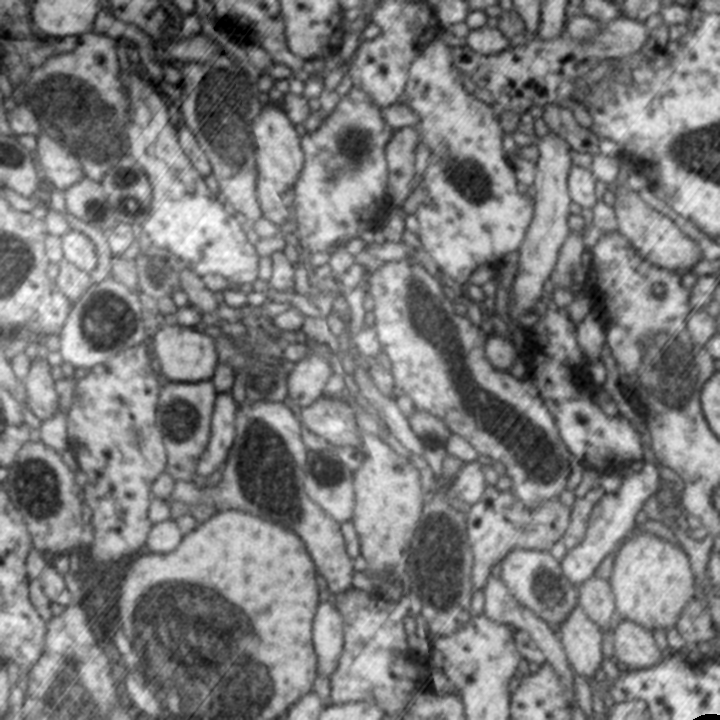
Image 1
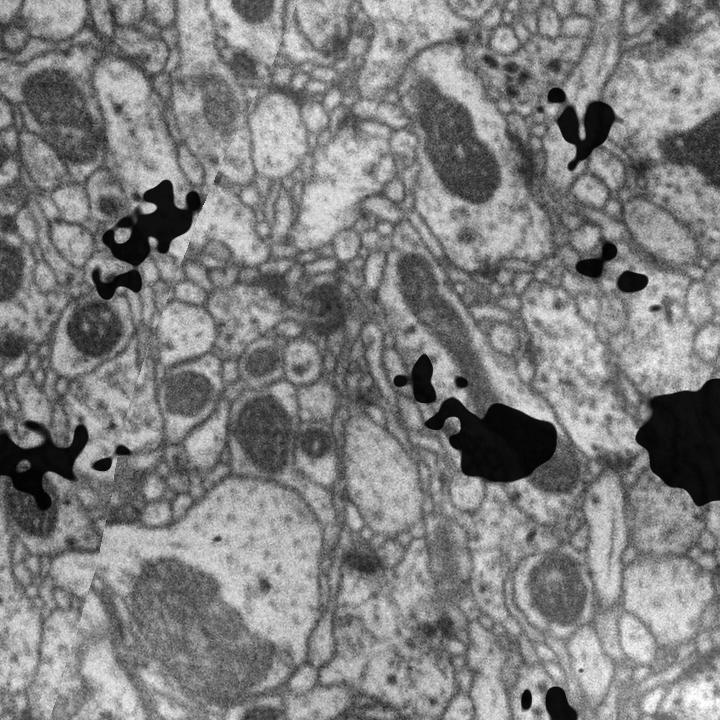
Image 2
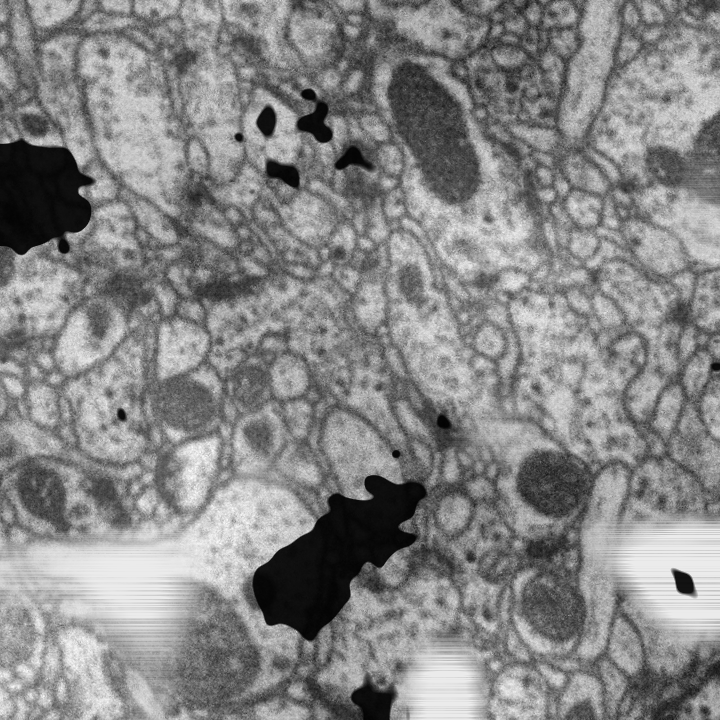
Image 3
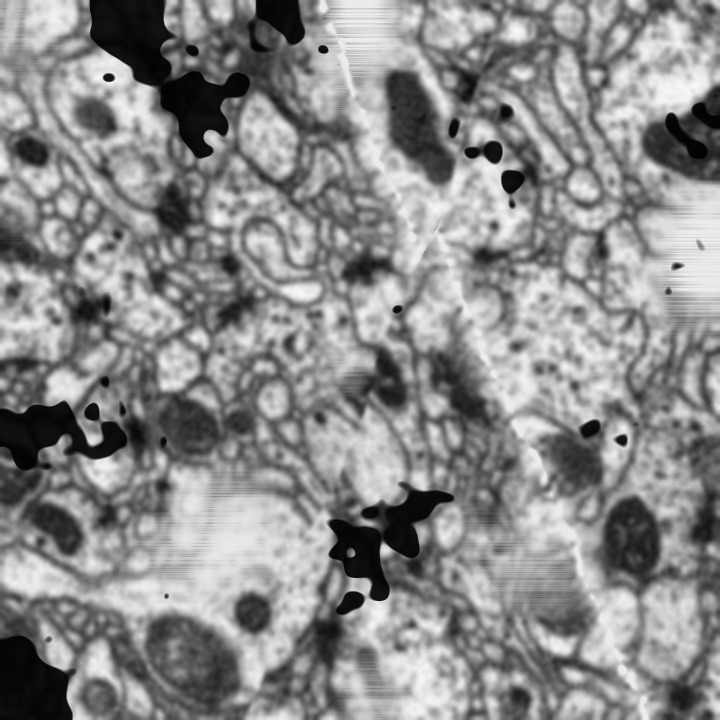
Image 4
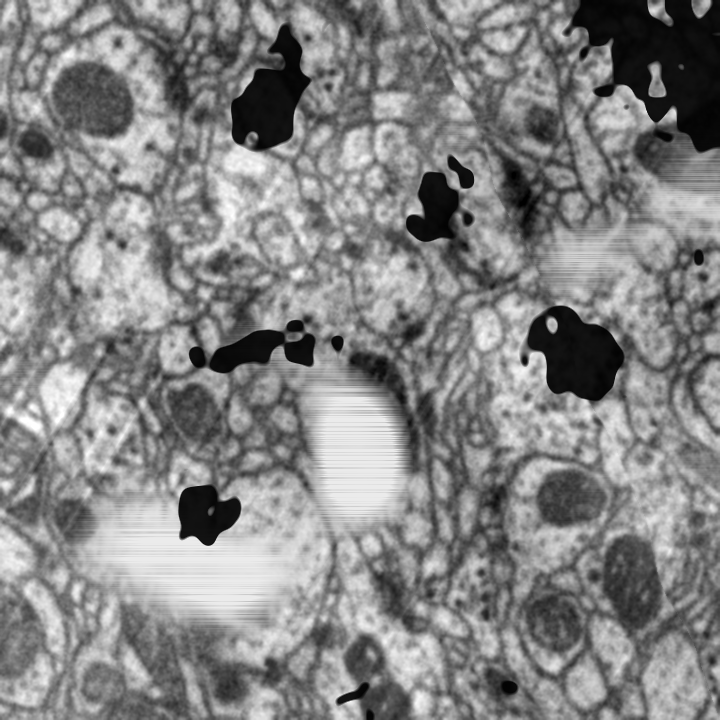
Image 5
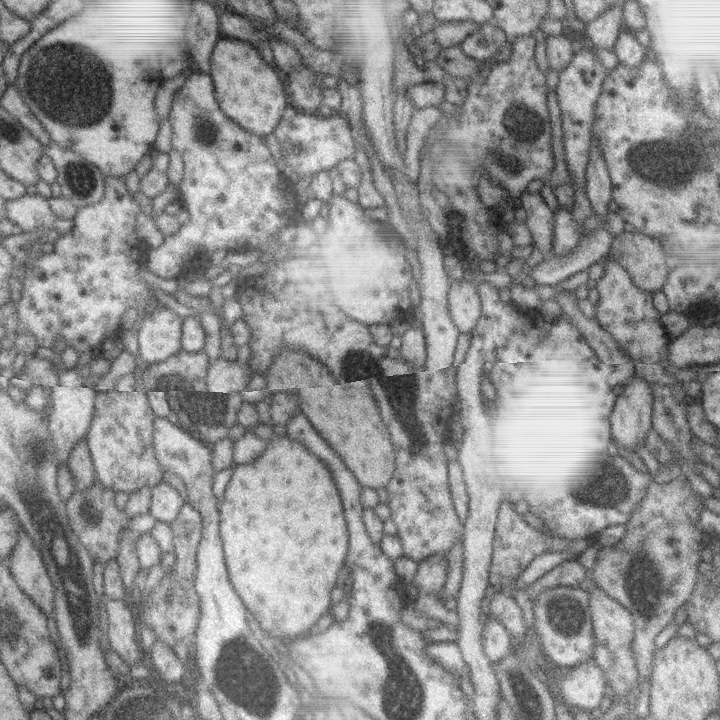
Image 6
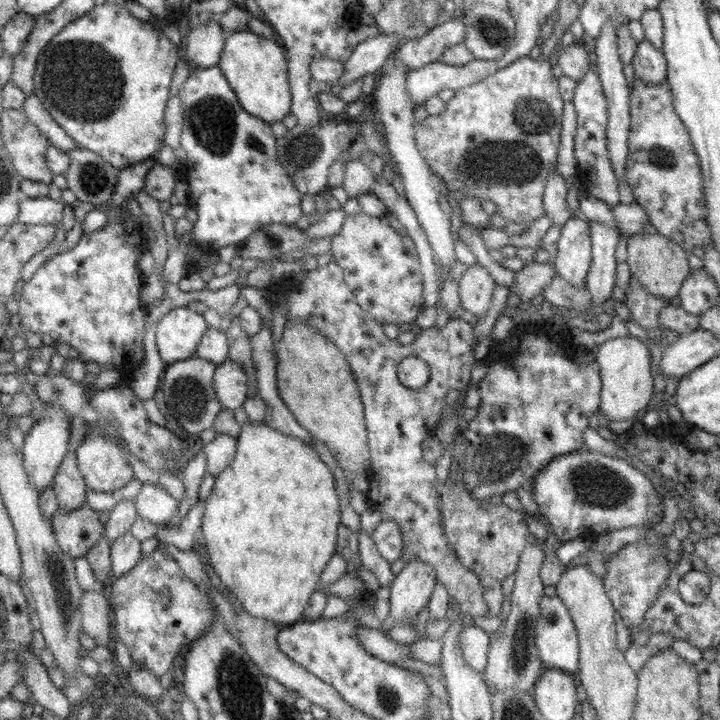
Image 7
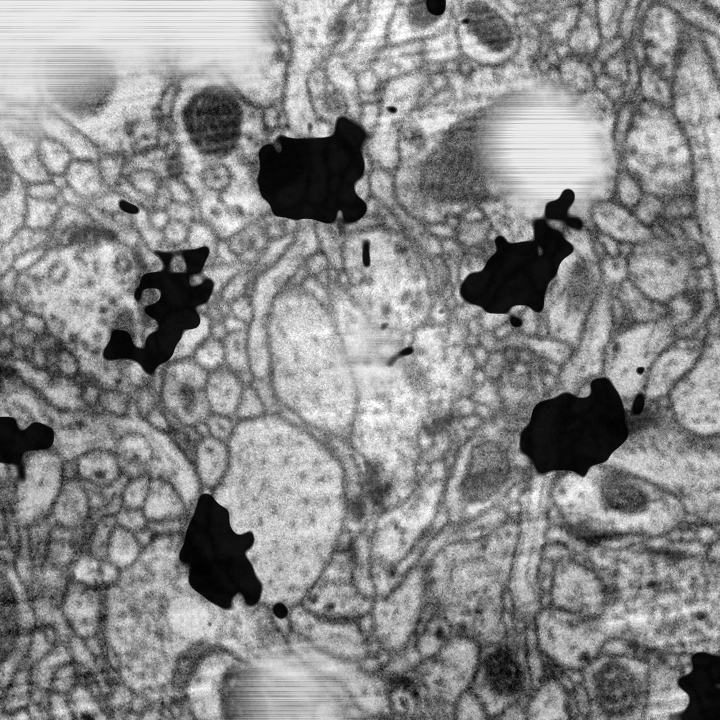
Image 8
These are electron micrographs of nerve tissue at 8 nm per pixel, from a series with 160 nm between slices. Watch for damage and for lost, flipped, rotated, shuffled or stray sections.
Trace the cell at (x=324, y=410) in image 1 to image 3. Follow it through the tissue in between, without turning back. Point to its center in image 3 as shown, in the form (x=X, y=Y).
(x=299, y=412)

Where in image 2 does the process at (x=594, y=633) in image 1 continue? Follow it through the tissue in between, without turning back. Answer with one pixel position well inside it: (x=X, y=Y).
(x=594, y=672)

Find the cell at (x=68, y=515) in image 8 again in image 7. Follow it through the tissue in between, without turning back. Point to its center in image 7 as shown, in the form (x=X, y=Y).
(x=71, y=490)

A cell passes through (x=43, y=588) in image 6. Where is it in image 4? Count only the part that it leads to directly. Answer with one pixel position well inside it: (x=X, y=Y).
(x=61, y=655)

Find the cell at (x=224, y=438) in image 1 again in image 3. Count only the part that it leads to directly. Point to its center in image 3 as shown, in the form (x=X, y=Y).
(x=188, y=475)

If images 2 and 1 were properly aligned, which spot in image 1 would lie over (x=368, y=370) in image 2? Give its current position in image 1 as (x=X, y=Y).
(x=359, y=372)

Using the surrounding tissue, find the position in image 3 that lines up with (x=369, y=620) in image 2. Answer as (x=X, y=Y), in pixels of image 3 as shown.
(x=364, y=634)

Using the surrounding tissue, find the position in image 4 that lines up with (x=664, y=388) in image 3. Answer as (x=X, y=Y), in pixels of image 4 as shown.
(x=666, y=366)

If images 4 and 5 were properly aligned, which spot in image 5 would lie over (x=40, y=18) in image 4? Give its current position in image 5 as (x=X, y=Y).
(x=46, y=6)

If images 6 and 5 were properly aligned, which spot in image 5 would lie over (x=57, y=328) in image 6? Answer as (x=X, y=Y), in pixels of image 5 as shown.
(x=77, y=338)

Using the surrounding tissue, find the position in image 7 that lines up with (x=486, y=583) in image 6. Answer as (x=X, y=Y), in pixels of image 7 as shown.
(x=470, y=583)

